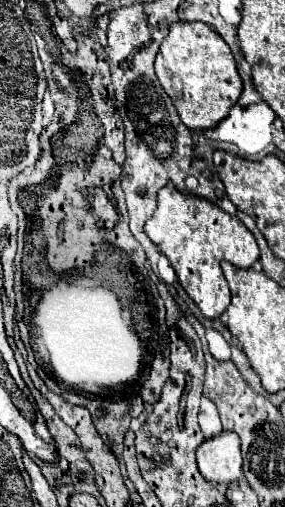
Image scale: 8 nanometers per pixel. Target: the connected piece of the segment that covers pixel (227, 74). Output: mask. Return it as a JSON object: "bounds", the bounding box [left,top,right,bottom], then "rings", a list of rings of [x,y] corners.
{"bounds":[154,22,242,130],"rings":[[[204,22],[172,24],[160,46],[154,68],[164,92],[172,98],[182,122],[190,130],[214,128],[226,118],[230,106],[234,106],[242,94],[242,80],[228,44]]]}

